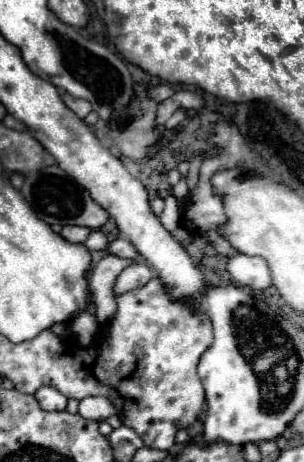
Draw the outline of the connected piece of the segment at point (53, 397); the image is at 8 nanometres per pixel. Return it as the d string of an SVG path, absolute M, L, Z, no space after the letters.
M41 387L35 397L45 411L63 411L67 407L67 397L55 387Z

